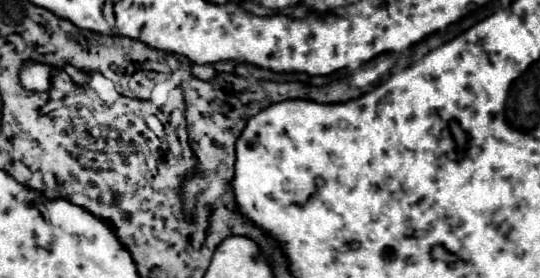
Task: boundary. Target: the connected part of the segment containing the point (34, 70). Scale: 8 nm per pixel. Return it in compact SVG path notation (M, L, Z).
M27 62L21 68L21 84L27 90L35 90L35 92L43 92L51 88L51 68L45 64L37 64L37 62Z

